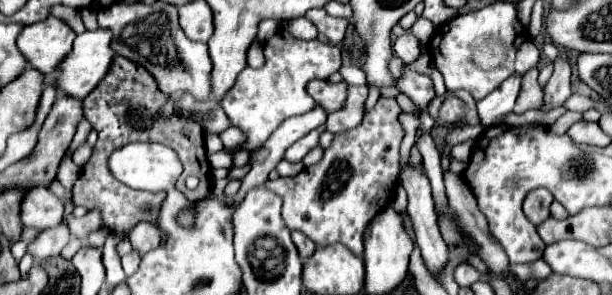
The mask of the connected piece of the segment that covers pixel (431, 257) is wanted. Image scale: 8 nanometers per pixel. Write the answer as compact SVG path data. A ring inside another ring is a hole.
M409 165L401 175L401 185L409 195L407 213L415 227L415 241L421 249L423 261L433 277L437 277L447 263L447 245L437 225L437 213L431 197L431 185L423 171L413 171Z

